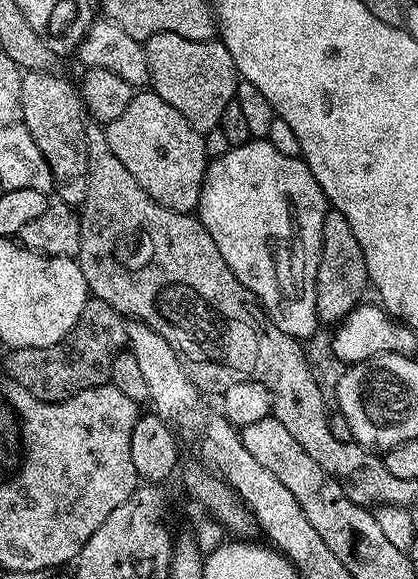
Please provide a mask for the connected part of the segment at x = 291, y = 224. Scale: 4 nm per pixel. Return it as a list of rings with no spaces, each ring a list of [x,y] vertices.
[[[252,139],[243,145],[233,145],[225,151],[225,155],[214,158],[207,166],[199,196],[199,222],[209,235],[213,235],[213,243],[217,243],[217,251],[221,251],[229,271],[241,279],[269,319],[290,337],[314,338],[315,328],[321,325],[315,302],[315,280],[328,208],[327,196],[321,191],[317,179],[313,179],[313,171],[304,163],[302,156],[285,155],[266,139]]]

